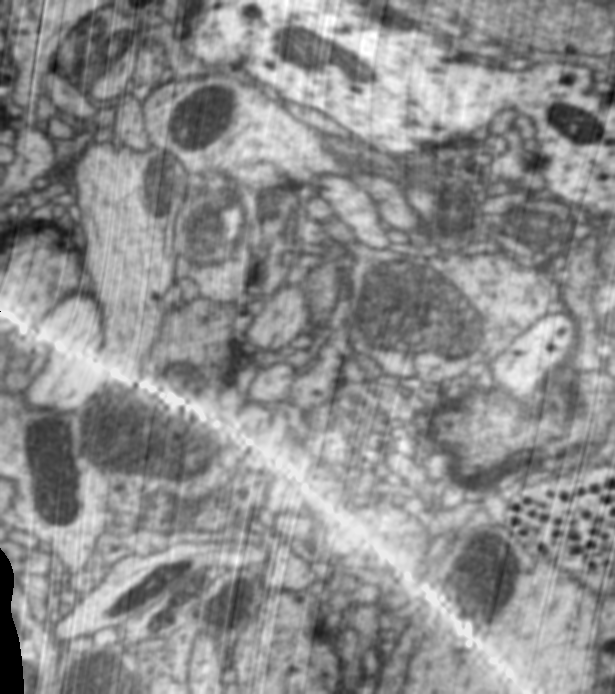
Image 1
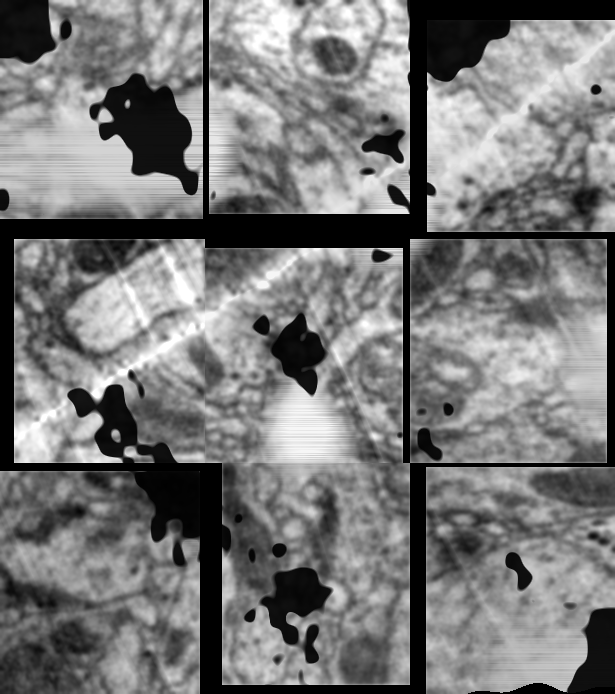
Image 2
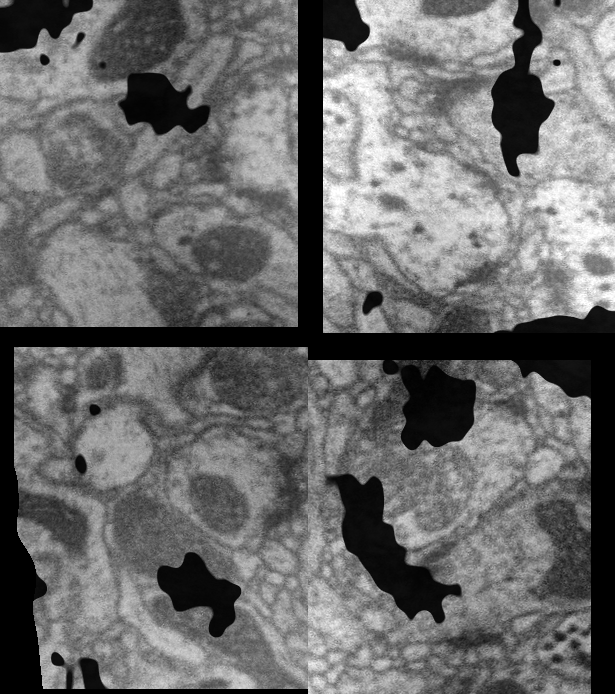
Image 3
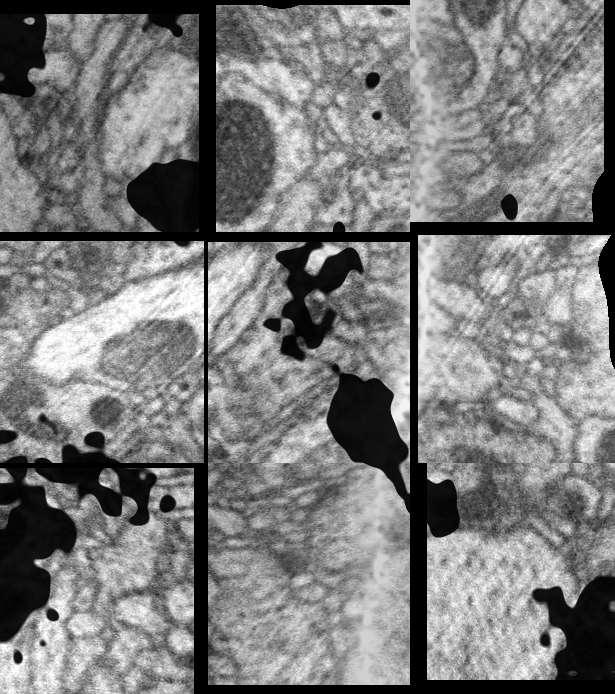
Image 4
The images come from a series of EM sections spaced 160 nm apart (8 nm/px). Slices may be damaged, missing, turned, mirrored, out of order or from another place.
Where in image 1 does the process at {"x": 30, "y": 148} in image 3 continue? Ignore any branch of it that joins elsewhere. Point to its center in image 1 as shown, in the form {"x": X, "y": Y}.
{"x": 71, "y": 100}

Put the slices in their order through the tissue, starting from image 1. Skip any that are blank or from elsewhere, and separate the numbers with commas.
1, 3, 2, 4

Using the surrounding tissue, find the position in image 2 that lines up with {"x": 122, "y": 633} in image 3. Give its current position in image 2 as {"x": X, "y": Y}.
{"x": 64, "y": 502}

